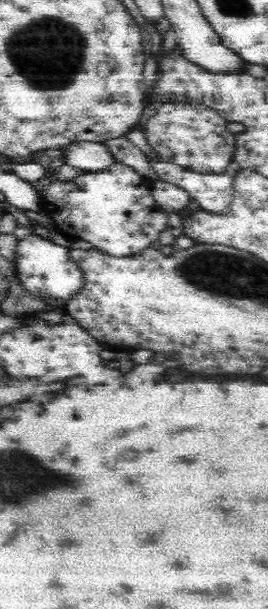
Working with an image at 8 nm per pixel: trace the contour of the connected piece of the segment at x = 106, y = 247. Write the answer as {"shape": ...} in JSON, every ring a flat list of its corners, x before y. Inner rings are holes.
{"shape":[[115,163,107,169,97,172,83,172,69,181,49,180,43,176,32,183,39,194,40,209,52,219,55,229,70,239,83,239,95,249,109,255,128,256,149,248,158,240,161,231,166,229,168,212,163,211,150,190,150,181,141,176,133,167]]}

